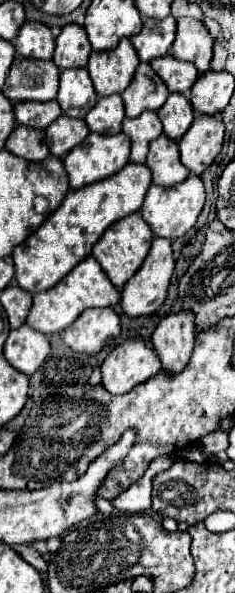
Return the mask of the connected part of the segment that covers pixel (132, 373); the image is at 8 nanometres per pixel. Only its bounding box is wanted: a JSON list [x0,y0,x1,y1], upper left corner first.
[102,339,160,395]

